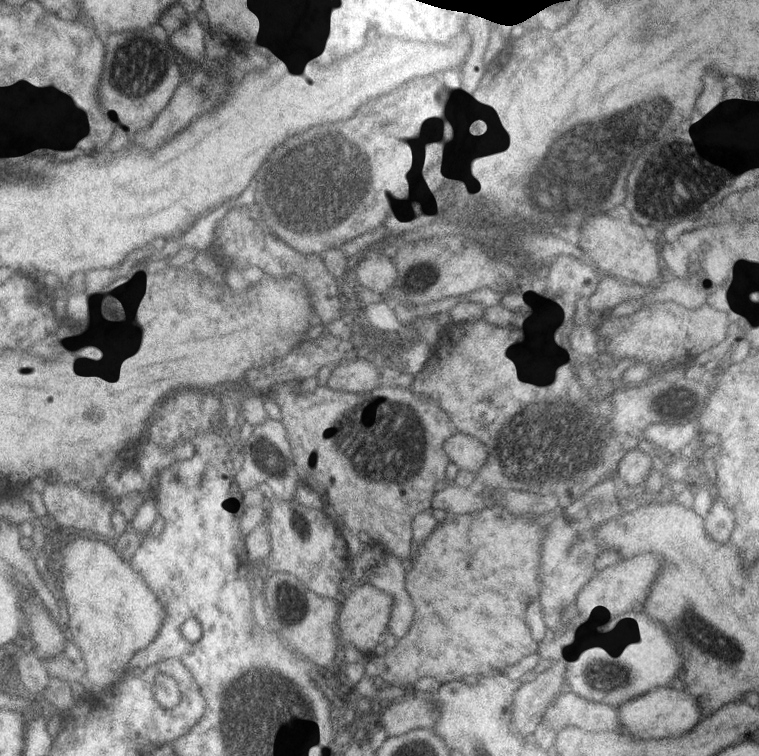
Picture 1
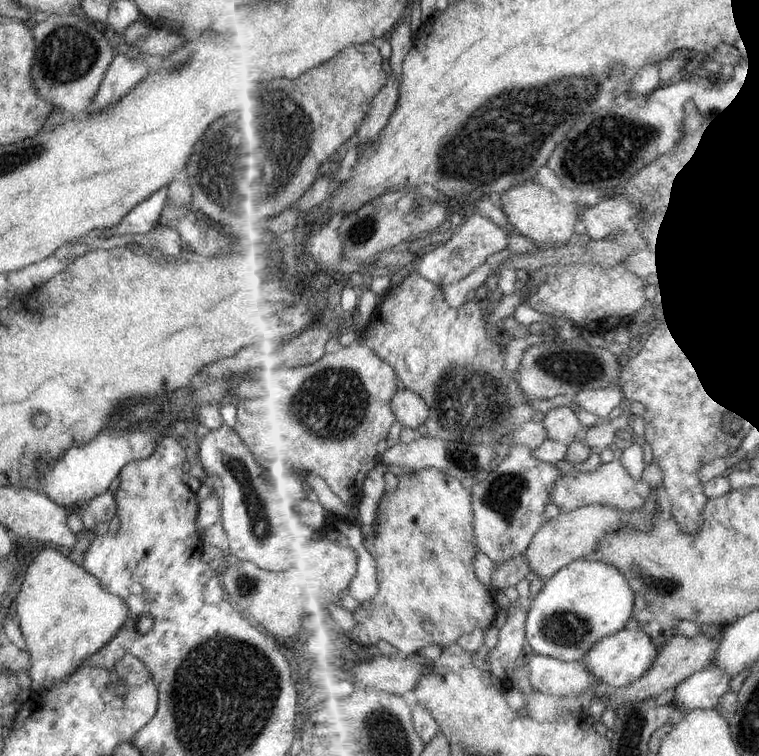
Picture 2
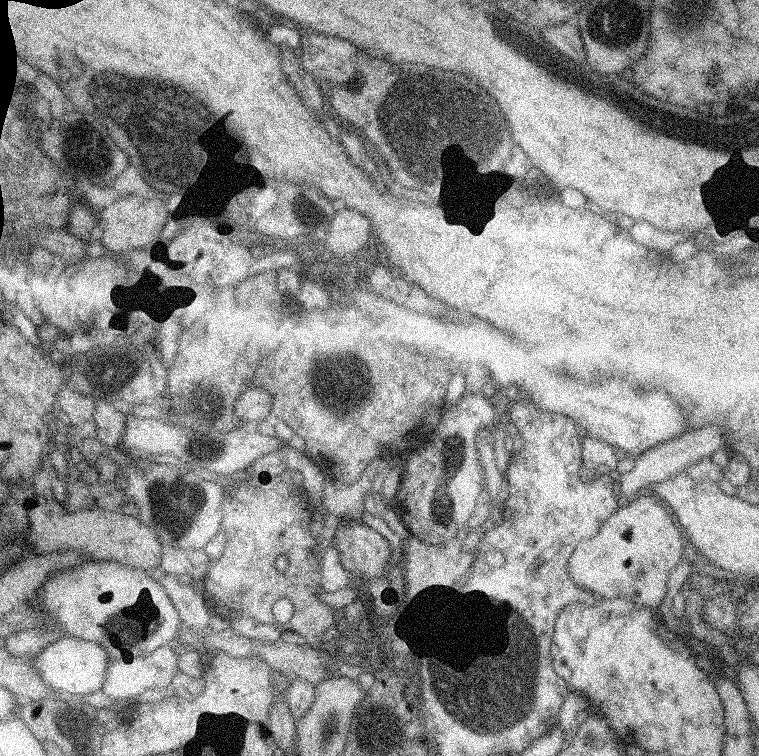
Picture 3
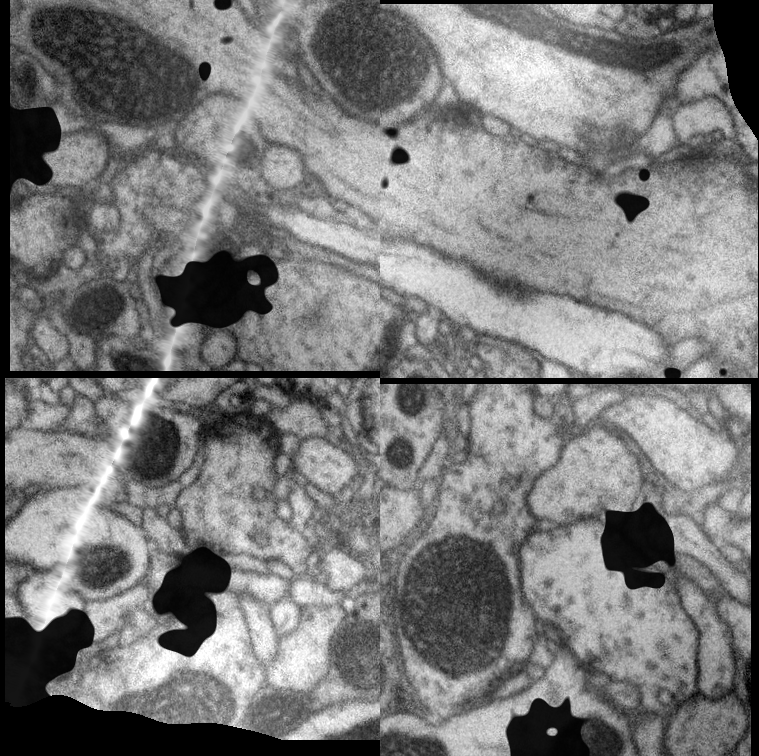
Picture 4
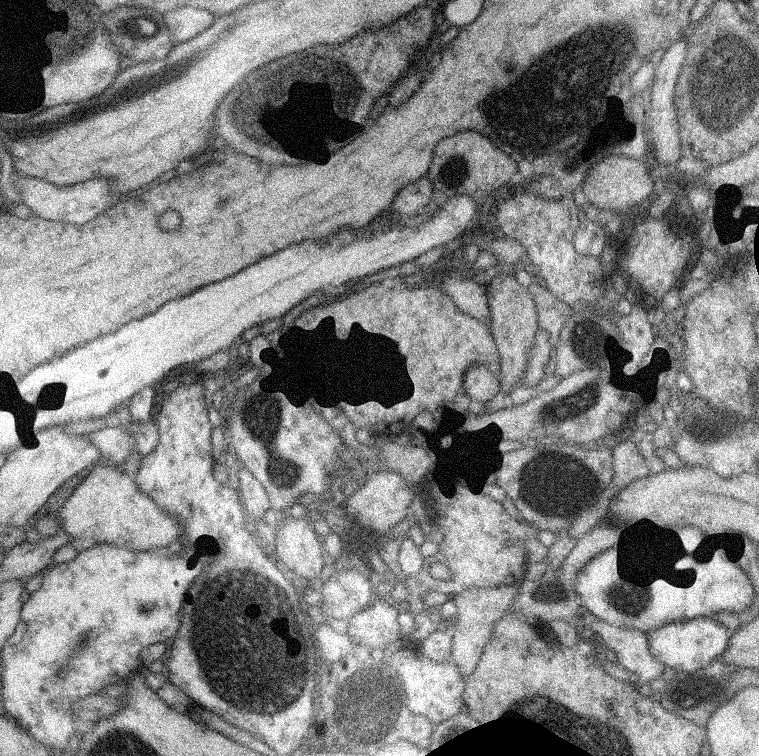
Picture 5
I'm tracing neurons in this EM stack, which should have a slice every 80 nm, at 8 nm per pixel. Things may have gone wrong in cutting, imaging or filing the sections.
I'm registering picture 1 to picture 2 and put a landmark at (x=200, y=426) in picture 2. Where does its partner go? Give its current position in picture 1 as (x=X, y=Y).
(x=246, y=426)

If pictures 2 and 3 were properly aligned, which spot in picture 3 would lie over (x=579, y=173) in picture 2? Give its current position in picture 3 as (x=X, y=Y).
(x=100, y=172)

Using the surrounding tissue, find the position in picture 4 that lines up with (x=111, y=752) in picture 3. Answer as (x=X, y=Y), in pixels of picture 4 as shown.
(x=98, y=693)

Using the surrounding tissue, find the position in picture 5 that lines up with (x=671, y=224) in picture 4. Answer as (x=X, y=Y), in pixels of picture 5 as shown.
(x=12, y=271)

